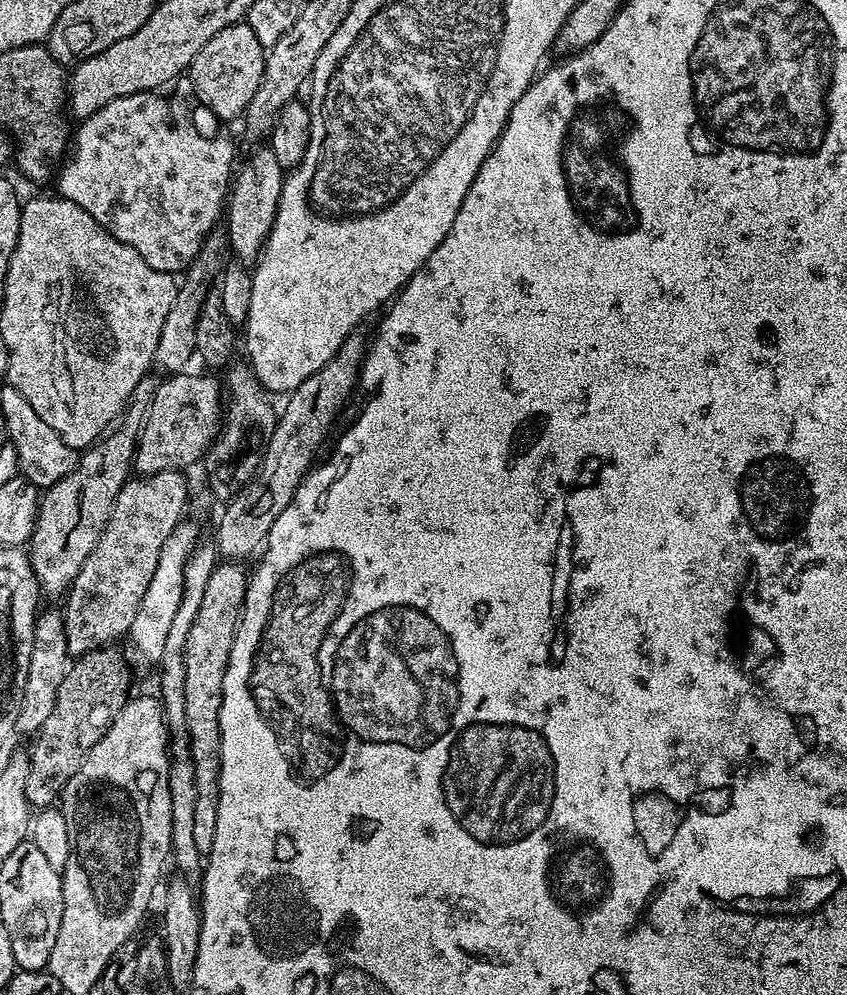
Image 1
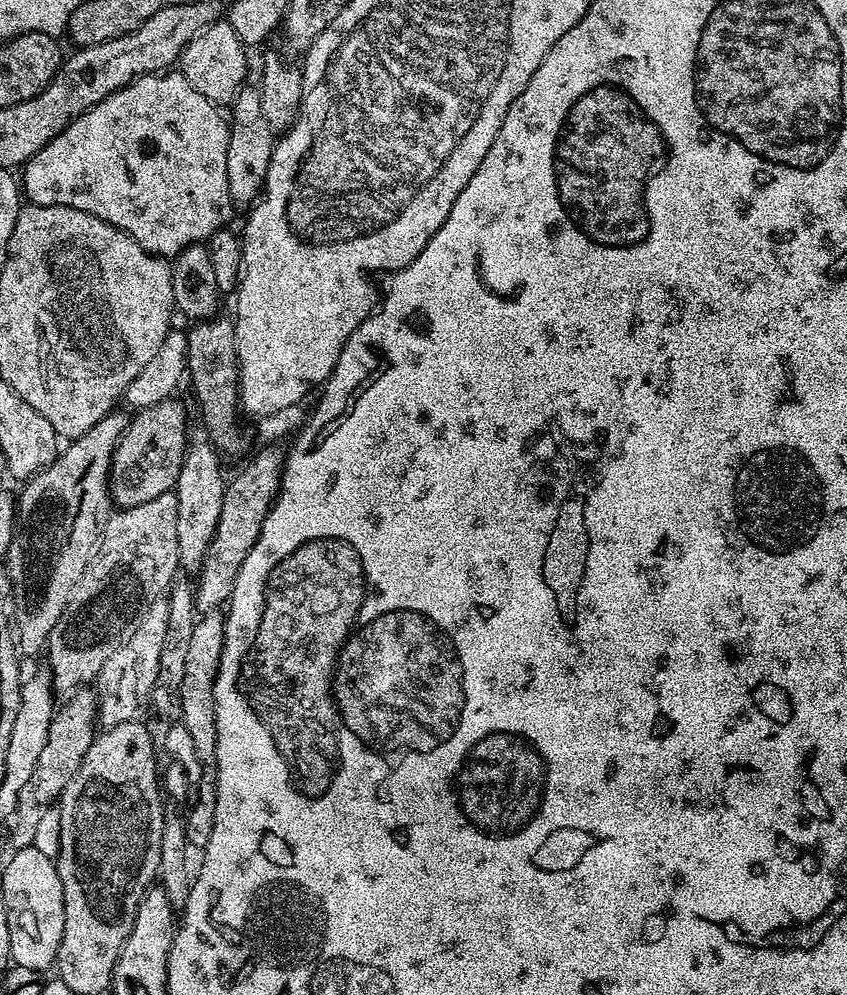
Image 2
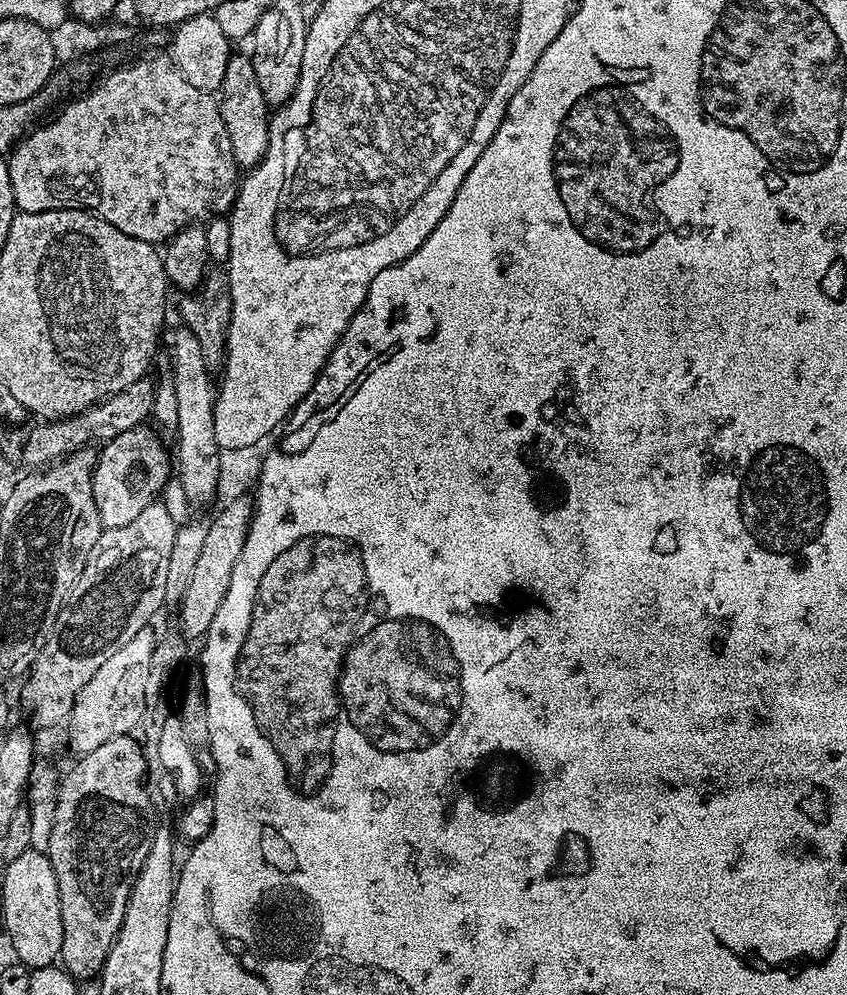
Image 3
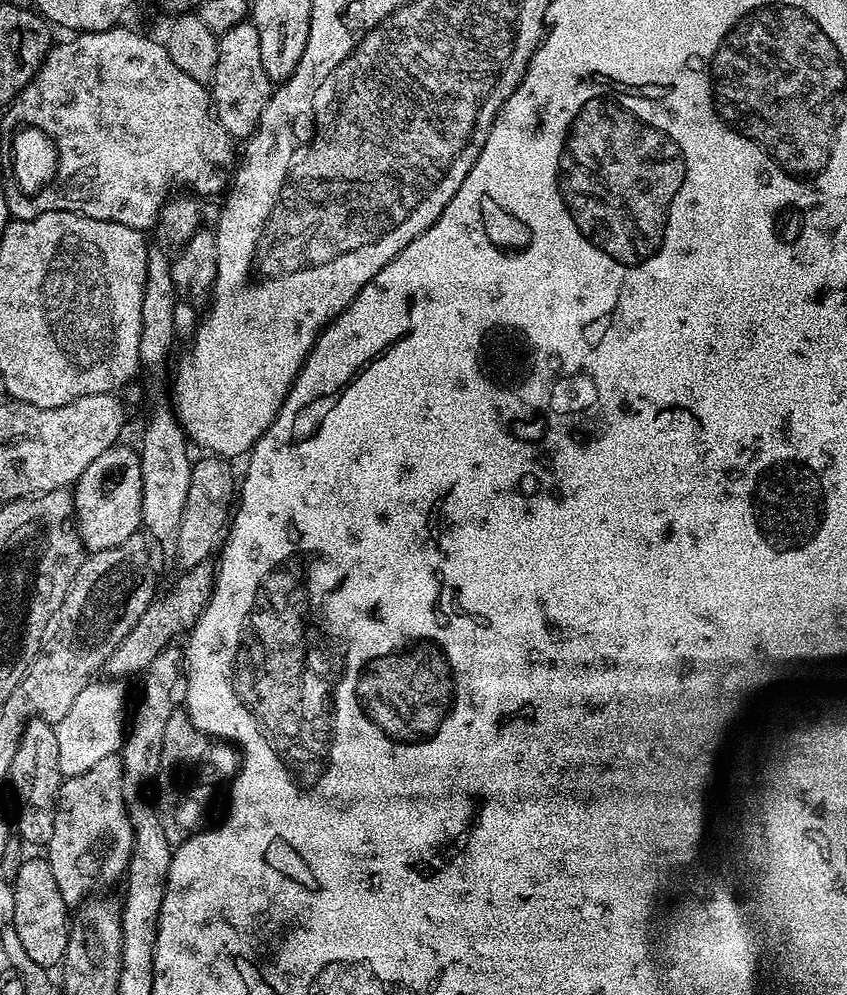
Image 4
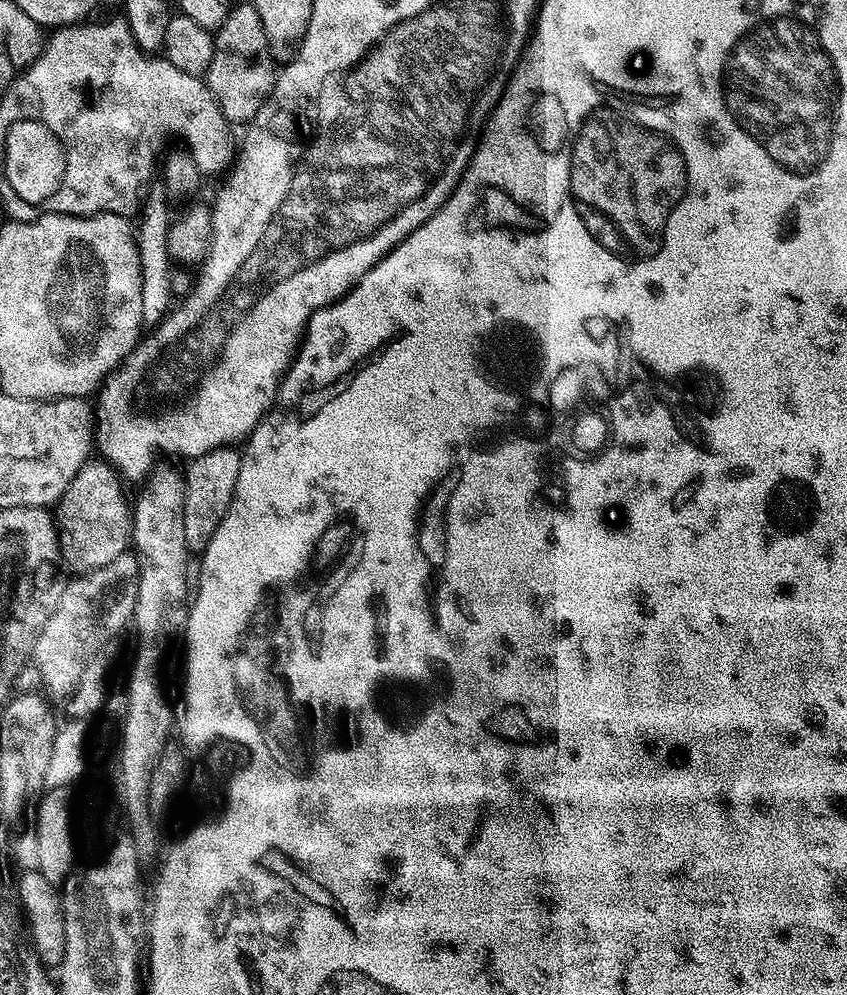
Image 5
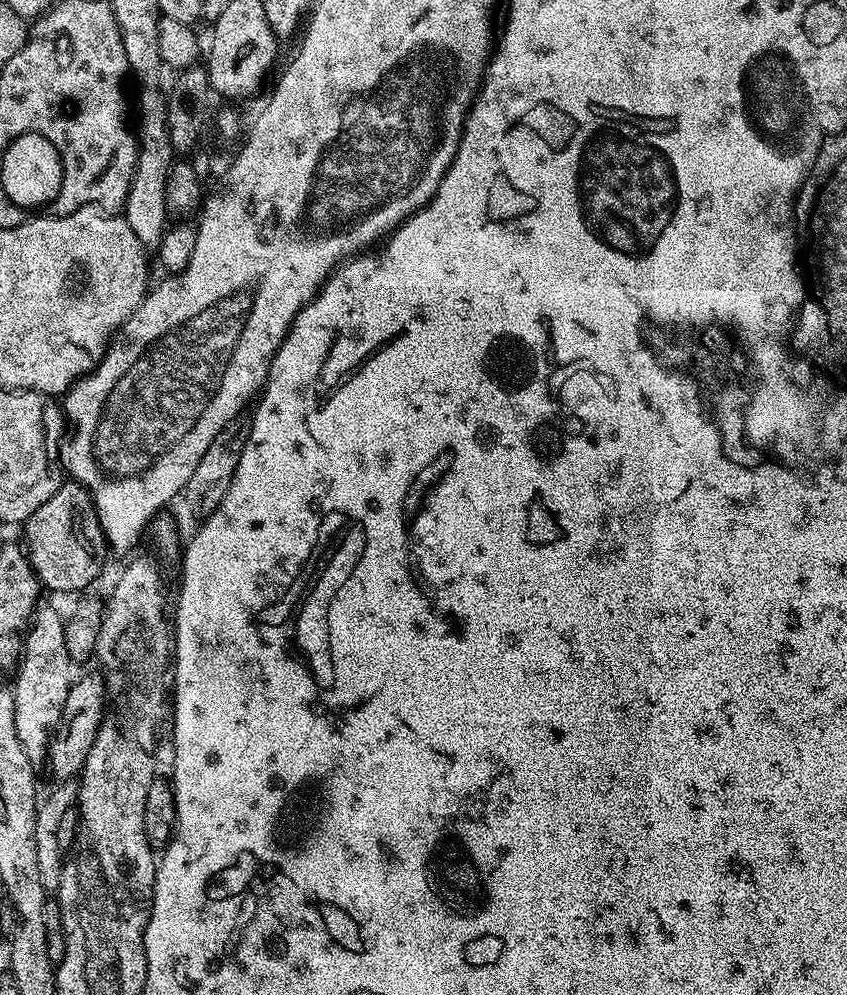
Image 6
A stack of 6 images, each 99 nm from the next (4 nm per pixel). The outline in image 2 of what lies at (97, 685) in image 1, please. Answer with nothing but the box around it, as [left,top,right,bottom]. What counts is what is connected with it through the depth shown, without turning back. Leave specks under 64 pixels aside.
[10,688,97,849]

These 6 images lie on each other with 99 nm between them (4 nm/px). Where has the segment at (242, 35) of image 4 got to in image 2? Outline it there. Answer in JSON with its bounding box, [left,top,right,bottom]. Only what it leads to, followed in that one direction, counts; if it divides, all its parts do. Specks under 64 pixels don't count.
[226,87,277,206]

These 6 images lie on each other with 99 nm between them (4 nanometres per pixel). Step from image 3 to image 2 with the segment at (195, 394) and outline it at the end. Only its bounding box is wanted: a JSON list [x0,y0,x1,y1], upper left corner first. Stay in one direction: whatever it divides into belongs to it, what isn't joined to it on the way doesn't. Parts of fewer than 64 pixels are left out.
[176,424,226,574]

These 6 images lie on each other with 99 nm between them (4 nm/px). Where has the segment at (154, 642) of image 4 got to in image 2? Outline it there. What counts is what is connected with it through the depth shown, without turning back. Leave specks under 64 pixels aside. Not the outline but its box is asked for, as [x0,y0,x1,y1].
[194,446,285,612]

